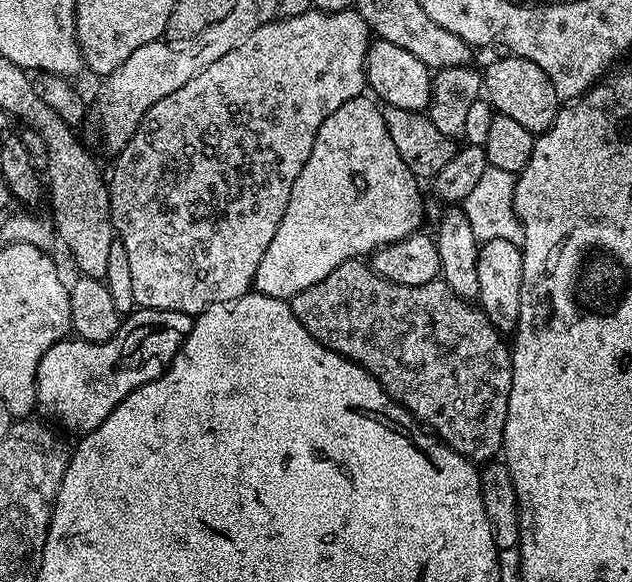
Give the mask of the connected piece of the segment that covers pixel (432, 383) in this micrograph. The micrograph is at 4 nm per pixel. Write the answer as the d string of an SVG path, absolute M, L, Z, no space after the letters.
M362 258L350 259L337 265L337 269L333 269L333 273L329 273L329 277L325 277L325 281L317 281L317 285L309 285L309 289L297 293L289 302L297 321L301 321L301 325L305 325L305 329L309 329L309 333L314 339L321 341L321 345L333 349L333 353L361 365L361 369L365 369L372 375L383 386L385 393L389 393L389 397L393 401L400 403L415 418L416 423L423 424L430 434L440 439L445 445L449 445L449 449L461 453L476 465L486 464L502 452L505 417L509 409L509 389L513 381L511 347L508 340L507 343L503 340L506 338L495 328L486 310L480 309L474 302L462 299L460 295L453 293L453 289L449 289L449 285L443 282L442 278L429 281L429 285L397 285L393 281L381 277Z

